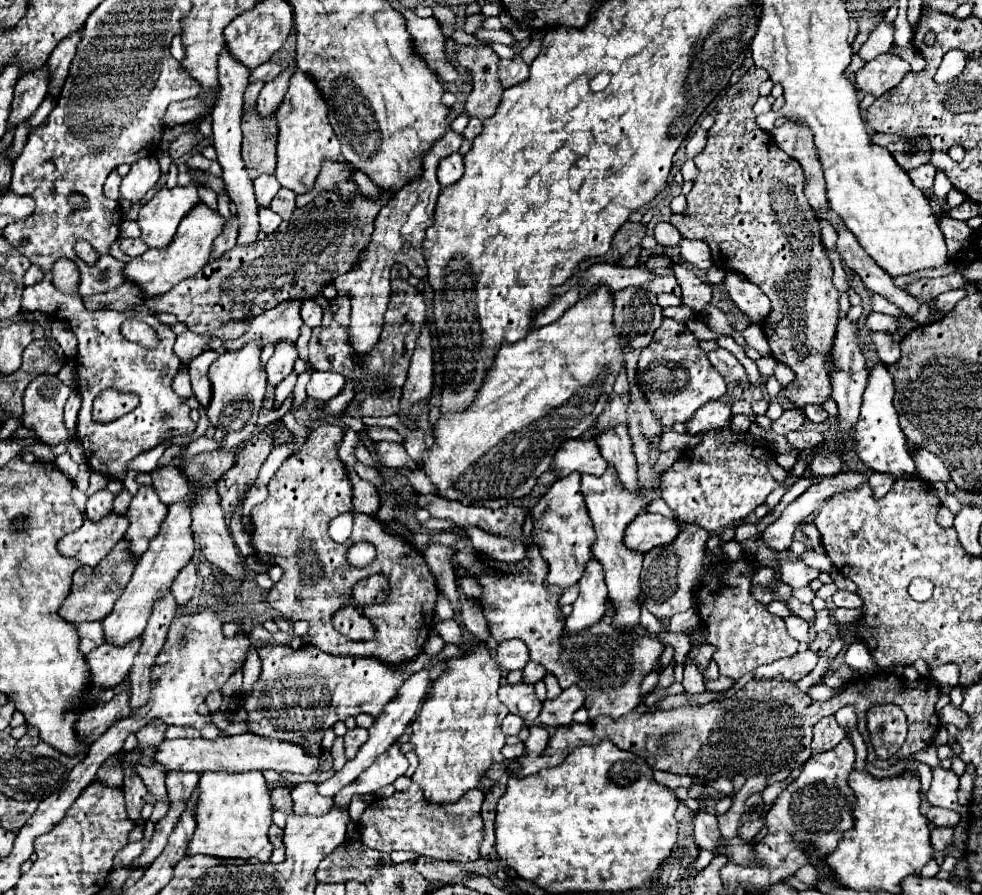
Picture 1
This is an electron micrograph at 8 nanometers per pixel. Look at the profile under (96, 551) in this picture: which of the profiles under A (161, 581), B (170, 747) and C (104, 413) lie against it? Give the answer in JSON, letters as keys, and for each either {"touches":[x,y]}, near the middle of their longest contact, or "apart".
{"A":"apart","B":"apart","C":"apart"}

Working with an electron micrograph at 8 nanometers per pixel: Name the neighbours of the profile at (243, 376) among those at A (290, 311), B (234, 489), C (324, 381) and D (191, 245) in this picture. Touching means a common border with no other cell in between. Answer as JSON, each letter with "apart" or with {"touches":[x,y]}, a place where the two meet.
{"A":{"touches":[243,345]},"B":{"touches":[246,440]},"C":"apart","D":"apart"}

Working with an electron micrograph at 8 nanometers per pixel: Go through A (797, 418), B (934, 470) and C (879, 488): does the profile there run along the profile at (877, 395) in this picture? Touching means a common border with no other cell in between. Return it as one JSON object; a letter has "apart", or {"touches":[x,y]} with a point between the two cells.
{"A":"apart","B":{"touches":[911,458]},"C":{"touches":[878,472]}}

